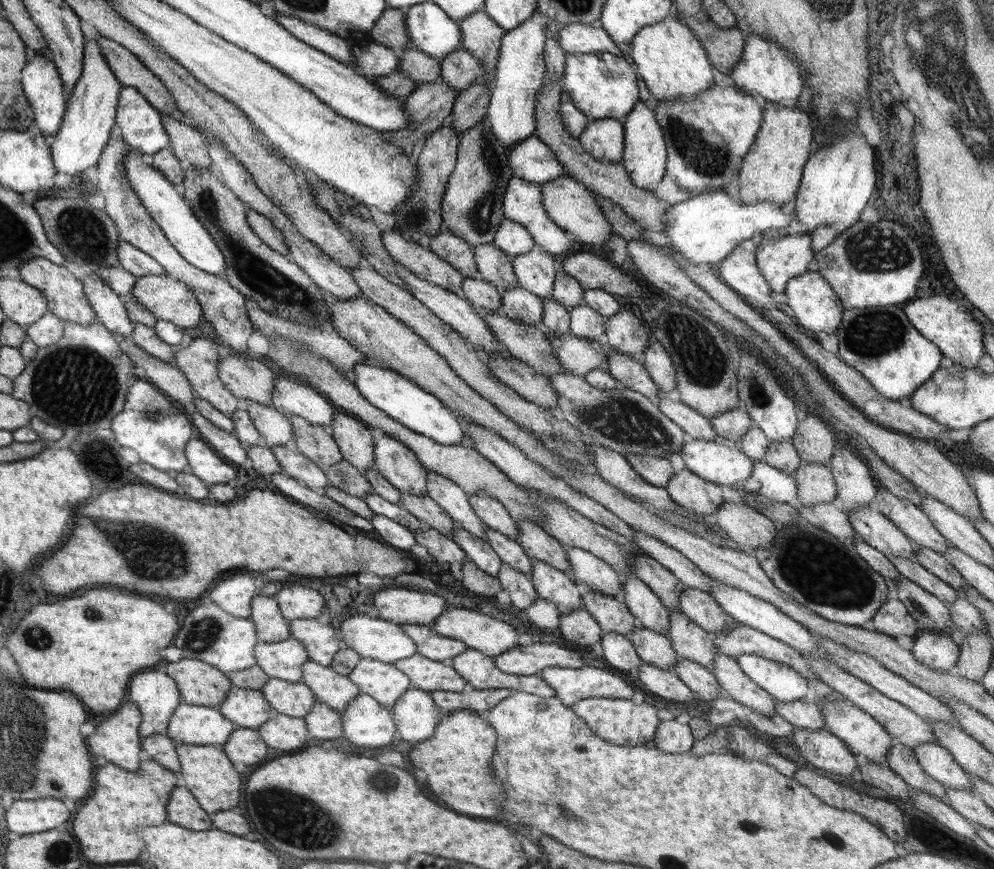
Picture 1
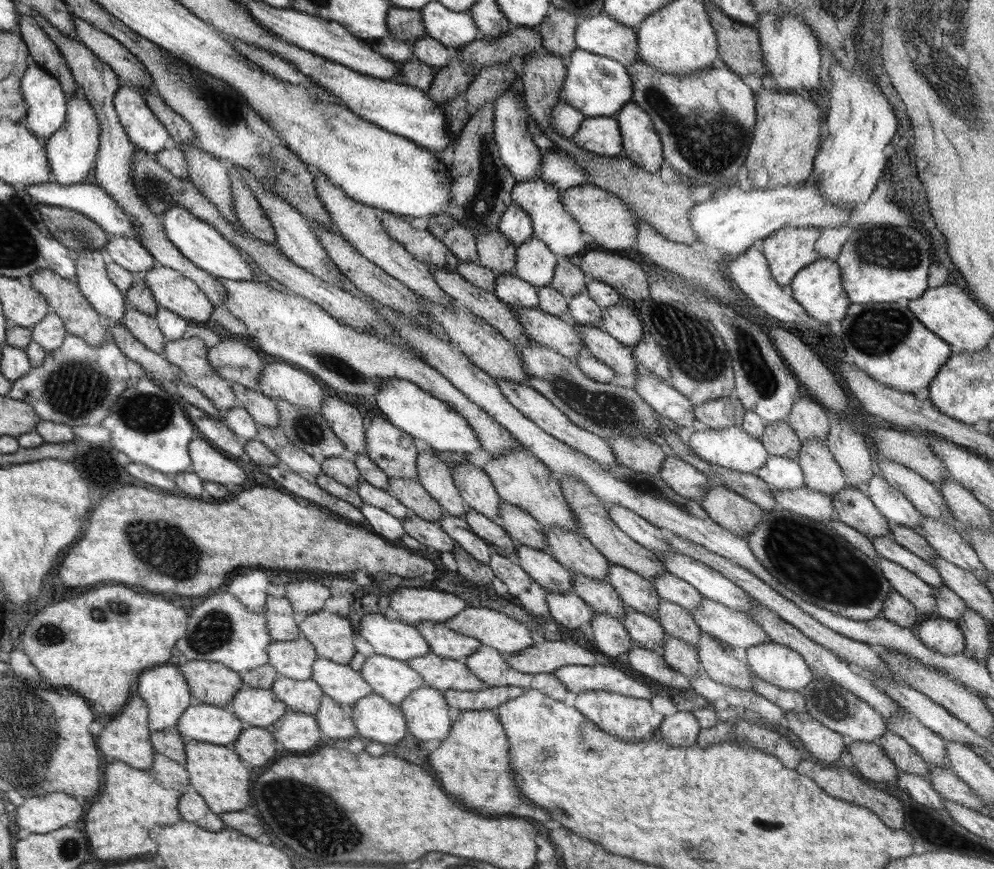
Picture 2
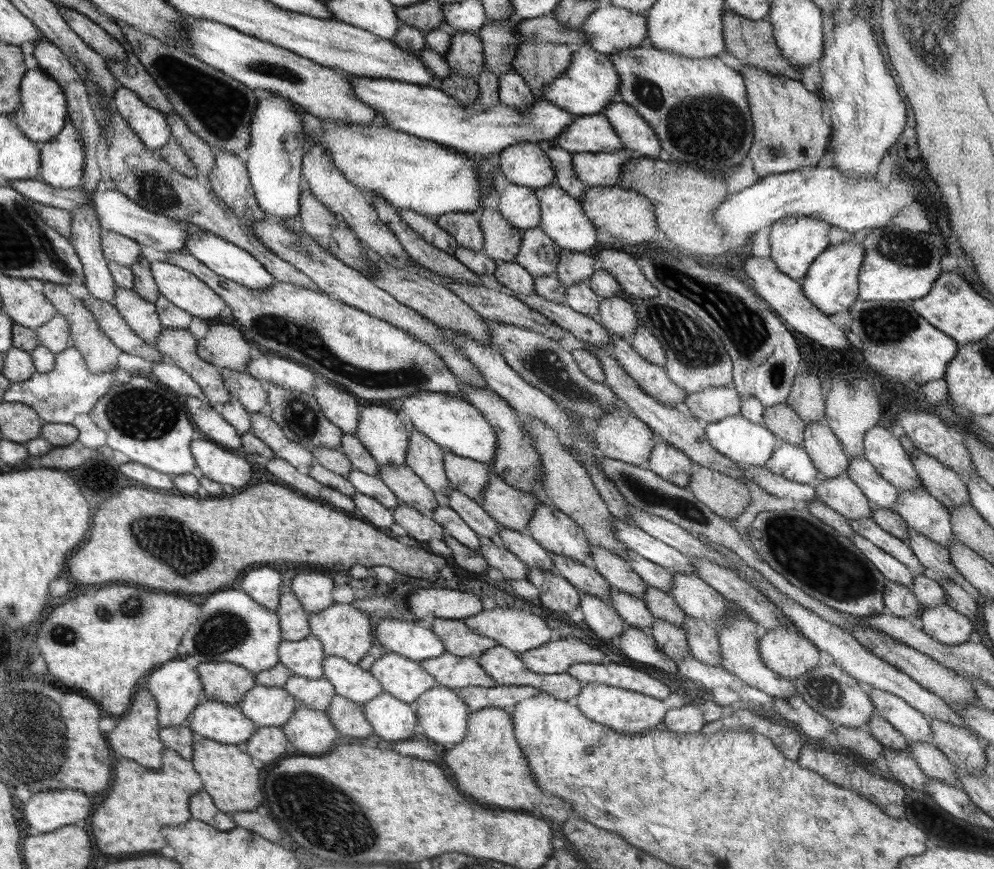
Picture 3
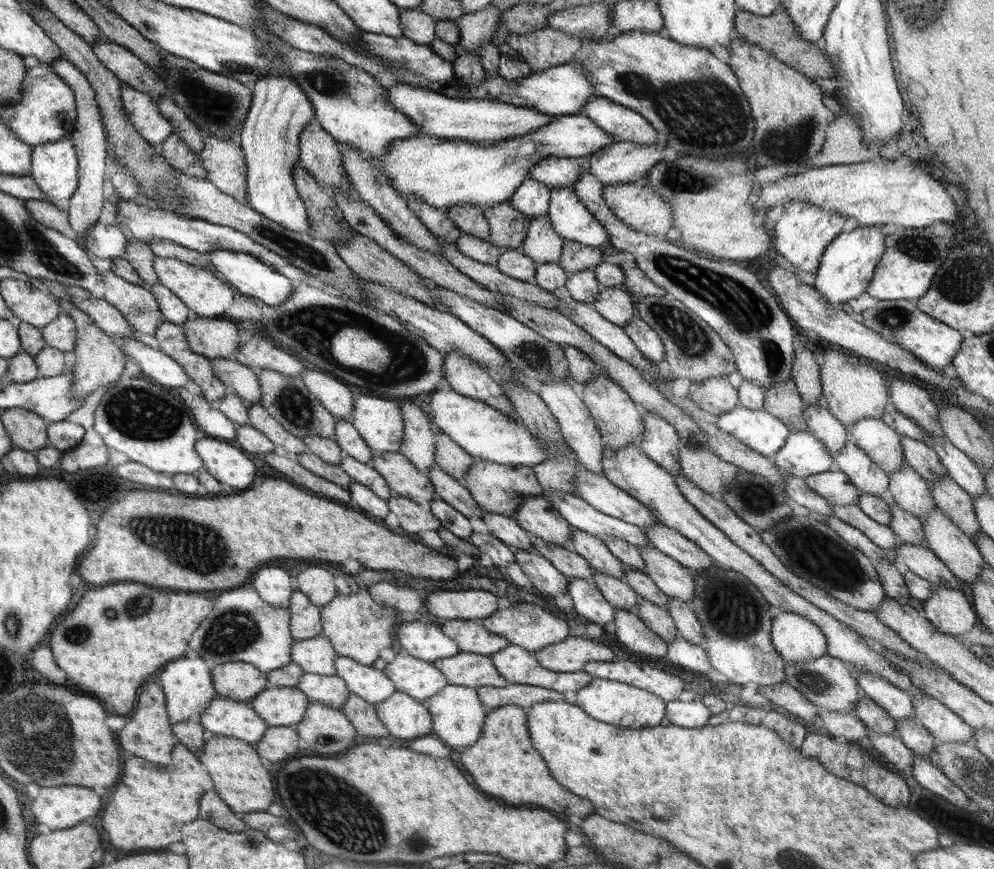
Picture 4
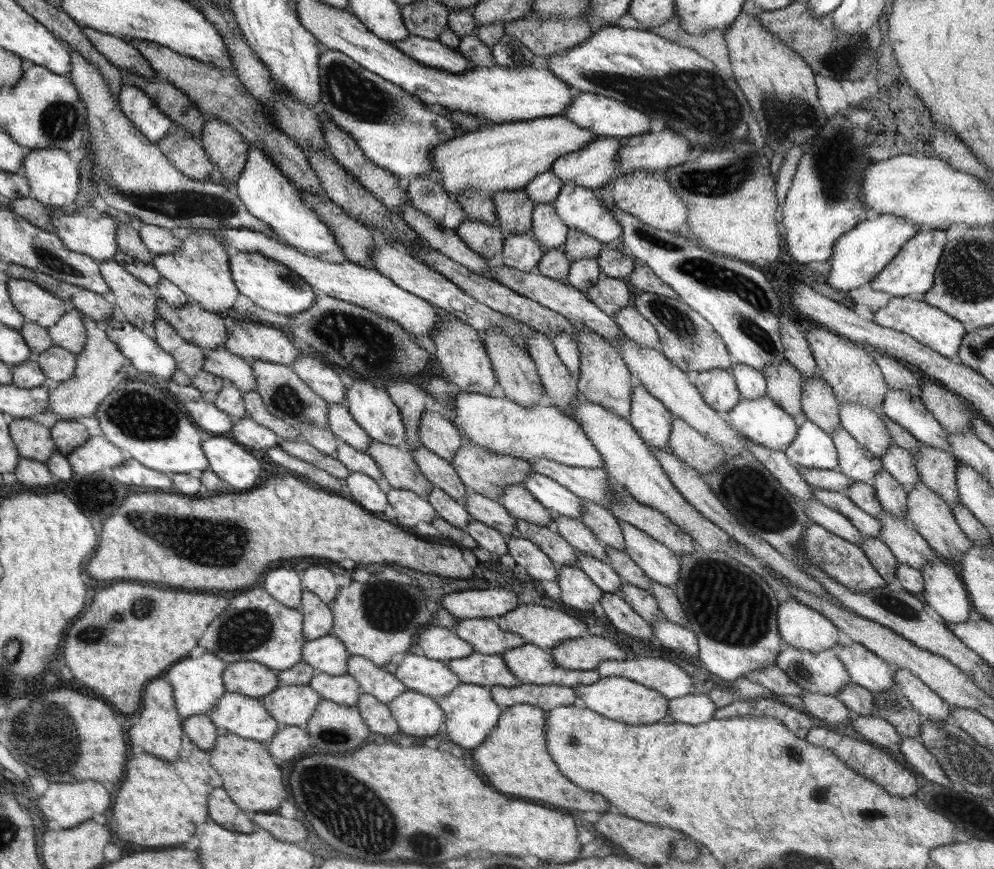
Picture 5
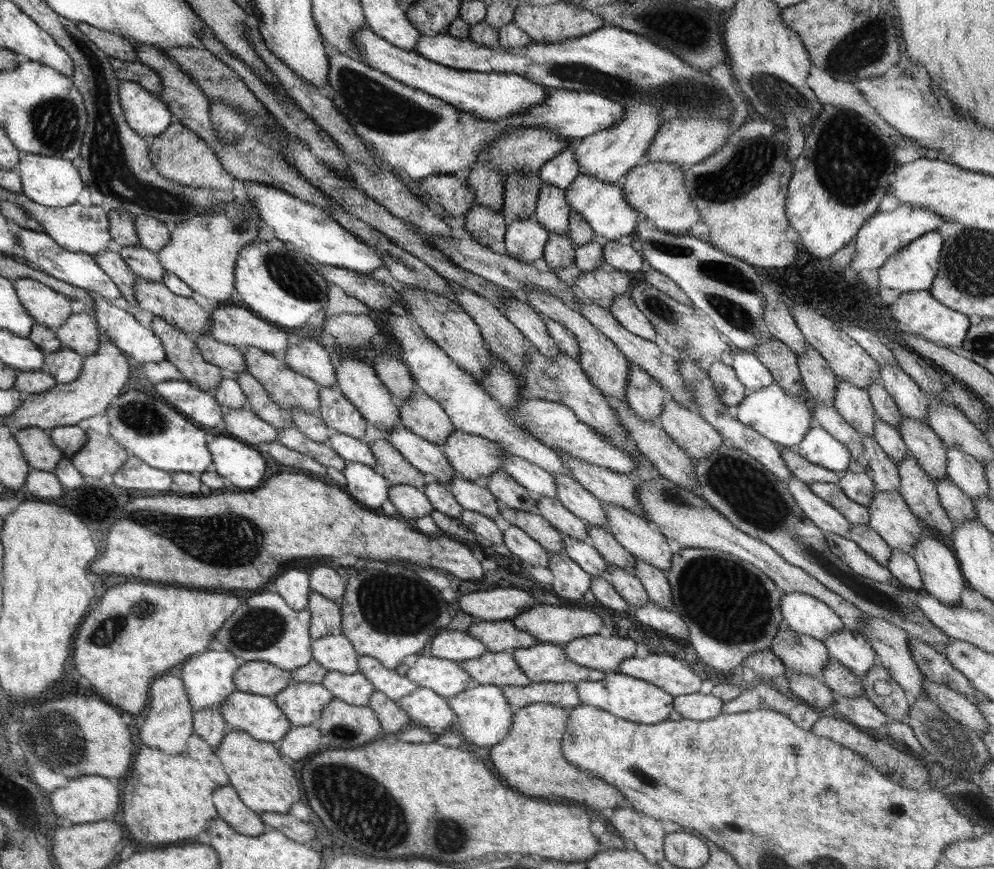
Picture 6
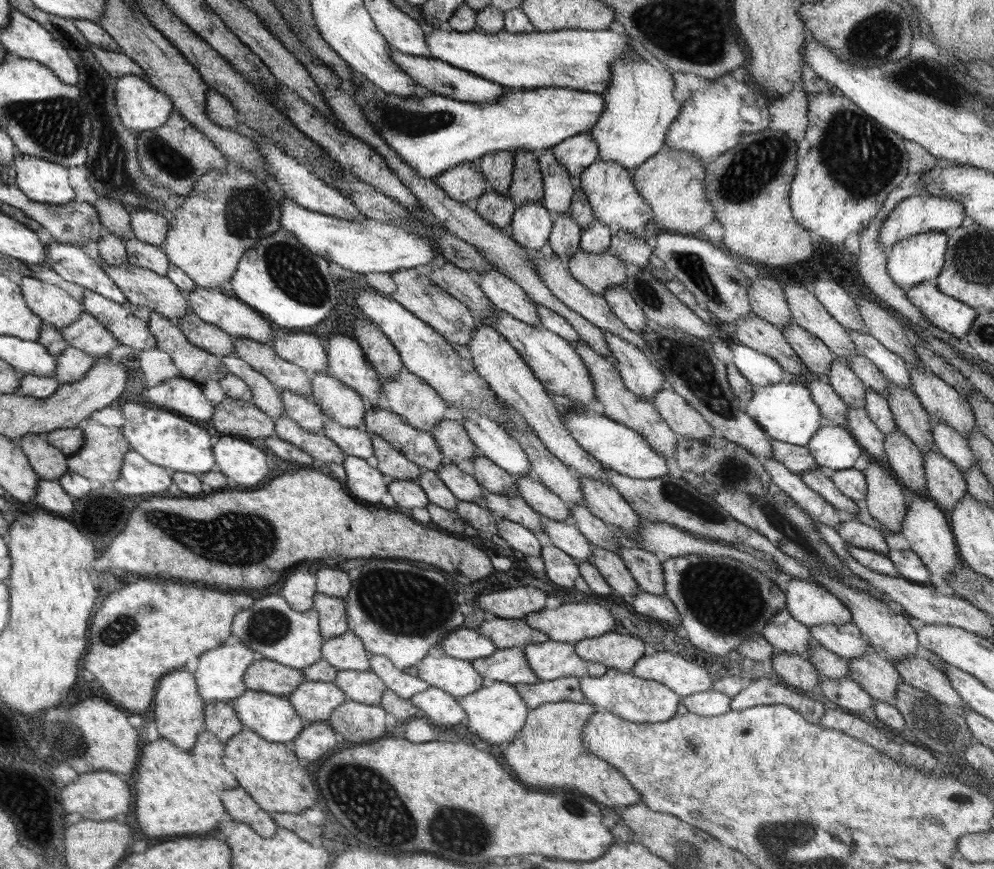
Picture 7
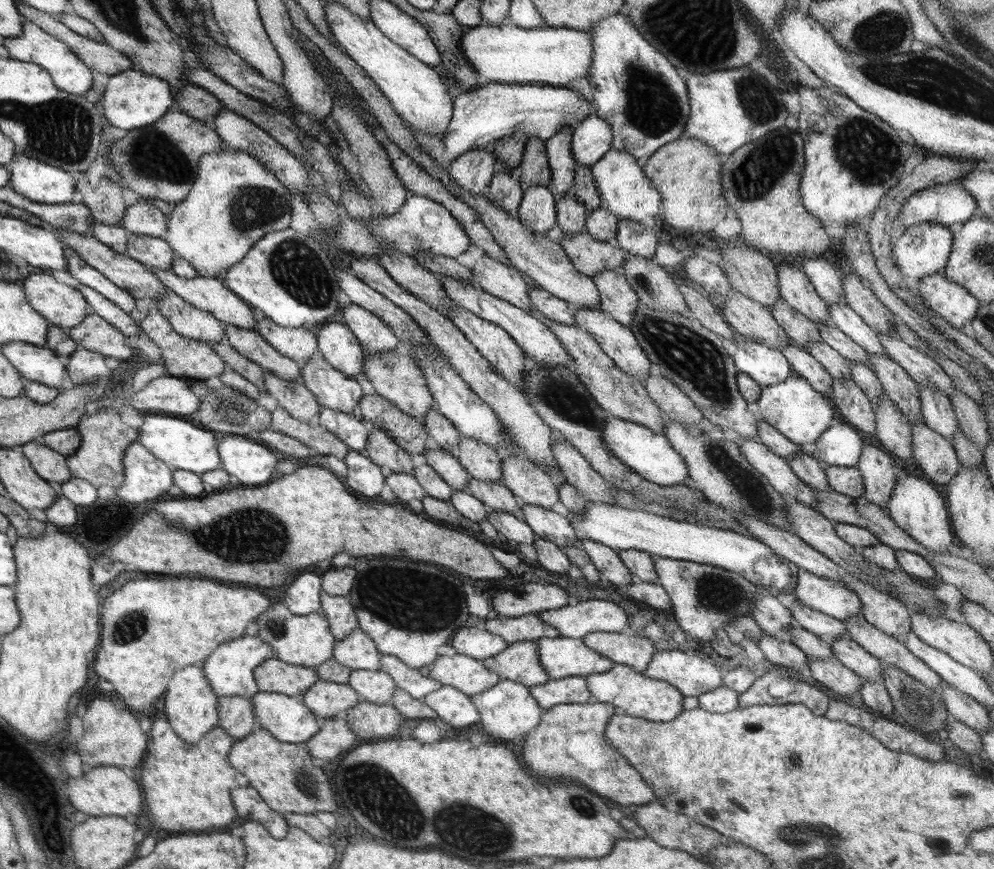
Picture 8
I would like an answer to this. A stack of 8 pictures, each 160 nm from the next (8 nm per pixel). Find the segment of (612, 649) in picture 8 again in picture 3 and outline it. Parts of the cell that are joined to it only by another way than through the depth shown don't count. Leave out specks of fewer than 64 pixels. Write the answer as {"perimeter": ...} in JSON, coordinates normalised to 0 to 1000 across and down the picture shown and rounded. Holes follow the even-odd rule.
{"perimeter":[[[559,732],[557,736],[551,739],[551,743],[545,742],[522,754],[531,771],[538,772],[539,776],[565,776],[578,764],[609,765],[614,762],[604,746],[596,746],[588,741],[586,735],[575,732],[567,734]]]}

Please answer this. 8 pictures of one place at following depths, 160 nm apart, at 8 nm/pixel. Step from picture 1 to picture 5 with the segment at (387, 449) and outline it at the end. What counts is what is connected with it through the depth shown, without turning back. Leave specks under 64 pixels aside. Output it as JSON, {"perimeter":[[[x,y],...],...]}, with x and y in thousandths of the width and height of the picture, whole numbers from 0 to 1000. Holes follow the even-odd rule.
{"perimeter":[[[358,437],[350,446],[349,468],[354,481],[366,494],[373,506],[405,516],[404,511],[408,511],[409,502],[406,502],[406,488],[404,488],[404,481],[402,481],[403,472],[401,467],[396,467],[392,457],[386,449],[380,449],[372,440]]]}

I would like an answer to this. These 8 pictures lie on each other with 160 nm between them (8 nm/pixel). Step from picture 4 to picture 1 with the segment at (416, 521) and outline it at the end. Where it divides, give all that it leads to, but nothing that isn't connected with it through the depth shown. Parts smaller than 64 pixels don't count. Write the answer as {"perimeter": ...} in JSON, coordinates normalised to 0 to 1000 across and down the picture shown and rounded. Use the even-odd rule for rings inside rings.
{"perimeter":[[[434,608],[430,612],[423,610],[416,614],[419,624],[429,628],[433,640],[437,640],[441,646],[455,649],[455,647],[465,648],[471,643],[467,633],[457,624],[456,619],[447,617],[438,609]]]}

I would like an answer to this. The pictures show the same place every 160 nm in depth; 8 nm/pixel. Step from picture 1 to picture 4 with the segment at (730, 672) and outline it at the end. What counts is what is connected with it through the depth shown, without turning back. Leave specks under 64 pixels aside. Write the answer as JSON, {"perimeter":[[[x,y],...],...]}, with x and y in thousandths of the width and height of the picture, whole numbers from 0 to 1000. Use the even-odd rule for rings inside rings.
{"perimeter":[[[672,687],[672,695],[668,700],[678,712],[684,733],[696,741],[708,741],[709,730],[706,717],[700,711],[694,696],[683,689]]]}

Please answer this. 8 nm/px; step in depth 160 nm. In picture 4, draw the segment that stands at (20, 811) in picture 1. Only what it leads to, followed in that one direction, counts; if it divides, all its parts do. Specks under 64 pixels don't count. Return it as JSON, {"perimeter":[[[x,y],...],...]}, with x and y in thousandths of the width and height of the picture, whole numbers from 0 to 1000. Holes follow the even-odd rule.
{"perimeter":[[[82,904],[42,907],[27,925],[40,951],[48,951],[50,955],[72,953],[103,932],[103,918]]]}

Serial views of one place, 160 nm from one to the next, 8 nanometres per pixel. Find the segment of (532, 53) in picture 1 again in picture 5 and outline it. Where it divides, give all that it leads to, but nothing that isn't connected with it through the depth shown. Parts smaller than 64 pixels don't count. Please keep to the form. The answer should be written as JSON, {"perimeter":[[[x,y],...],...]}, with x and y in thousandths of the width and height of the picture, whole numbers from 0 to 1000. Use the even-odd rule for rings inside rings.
{"perimeter":[[[601,158],[588,170],[567,178],[554,190],[556,199],[561,201],[567,211],[576,209],[579,214],[600,219],[607,212],[615,209],[615,203],[621,197],[621,173],[630,158]]]}

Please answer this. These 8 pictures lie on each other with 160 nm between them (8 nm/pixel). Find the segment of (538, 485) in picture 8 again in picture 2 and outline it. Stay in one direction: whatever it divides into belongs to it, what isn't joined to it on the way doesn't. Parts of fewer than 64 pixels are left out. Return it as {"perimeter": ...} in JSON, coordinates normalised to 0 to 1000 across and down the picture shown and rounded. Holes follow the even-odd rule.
{"perimeter":[[[613,648],[611,662],[606,667],[619,677],[619,681],[631,699],[660,711],[664,688],[656,670],[637,656],[618,648]]]}

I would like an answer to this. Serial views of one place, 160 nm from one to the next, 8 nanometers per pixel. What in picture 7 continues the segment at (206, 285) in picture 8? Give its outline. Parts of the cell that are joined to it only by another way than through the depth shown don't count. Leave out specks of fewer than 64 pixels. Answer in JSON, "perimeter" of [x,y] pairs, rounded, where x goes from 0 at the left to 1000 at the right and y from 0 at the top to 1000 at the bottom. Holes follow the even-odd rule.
{"perimeter":[[[200,329],[197,330],[197,334],[185,334],[184,337],[191,349],[193,359],[209,372],[228,381],[235,391],[241,388],[253,389],[258,394],[274,398],[274,375],[272,375],[272,369],[270,367],[266,368],[265,362],[257,353],[249,352],[249,349],[246,349],[243,344],[230,341],[219,331],[201,331]]]}

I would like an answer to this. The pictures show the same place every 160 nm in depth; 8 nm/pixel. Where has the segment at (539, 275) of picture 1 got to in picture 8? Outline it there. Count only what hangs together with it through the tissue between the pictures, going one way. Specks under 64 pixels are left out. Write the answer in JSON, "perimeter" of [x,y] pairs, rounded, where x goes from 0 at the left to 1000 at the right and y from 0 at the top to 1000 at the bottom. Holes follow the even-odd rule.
{"perimeter":[[[567,144],[562,153],[549,161],[550,182],[554,192],[552,217],[560,228],[575,220],[580,186],[575,180],[574,161],[578,145]]]}

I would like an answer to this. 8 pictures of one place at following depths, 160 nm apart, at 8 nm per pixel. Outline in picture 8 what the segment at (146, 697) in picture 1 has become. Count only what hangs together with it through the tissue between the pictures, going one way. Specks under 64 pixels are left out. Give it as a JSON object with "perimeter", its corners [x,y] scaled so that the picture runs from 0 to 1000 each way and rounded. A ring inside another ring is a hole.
{"perimeter":[[[246,731],[226,739],[221,742],[205,761],[202,770],[207,772],[208,784],[211,785],[213,794],[221,802],[239,801],[245,803],[256,802],[260,797],[261,788],[258,784],[256,773],[264,762],[273,757],[279,757],[278,749],[270,739],[259,732]]]}

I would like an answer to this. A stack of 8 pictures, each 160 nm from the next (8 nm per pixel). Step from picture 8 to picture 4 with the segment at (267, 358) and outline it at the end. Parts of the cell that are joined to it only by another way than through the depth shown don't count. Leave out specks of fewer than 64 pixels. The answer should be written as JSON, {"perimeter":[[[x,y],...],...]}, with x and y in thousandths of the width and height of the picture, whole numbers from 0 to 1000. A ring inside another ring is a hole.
{"perimeter":[[[264,425],[260,428],[264,442],[264,459],[262,465],[268,470],[274,481],[277,481],[292,499],[300,504],[322,502],[334,504],[340,482],[310,449],[308,441],[302,434],[289,433],[277,426]]]}

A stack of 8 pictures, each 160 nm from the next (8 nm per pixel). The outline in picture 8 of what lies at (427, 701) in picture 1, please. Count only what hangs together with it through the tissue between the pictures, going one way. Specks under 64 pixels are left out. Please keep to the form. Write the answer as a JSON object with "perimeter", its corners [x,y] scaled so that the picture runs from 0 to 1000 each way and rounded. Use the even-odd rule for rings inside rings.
{"perimeter":[[[506,781],[495,789],[494,793],[477,801],[475,807],[477,807],[484,822],[483,833],[487,838],[488,849],[499,849],[501,854],[519,852],[519,849],[525,853],[545,830],[547,815],[534,799],[533,791],[527,789],[526,786]]]}

